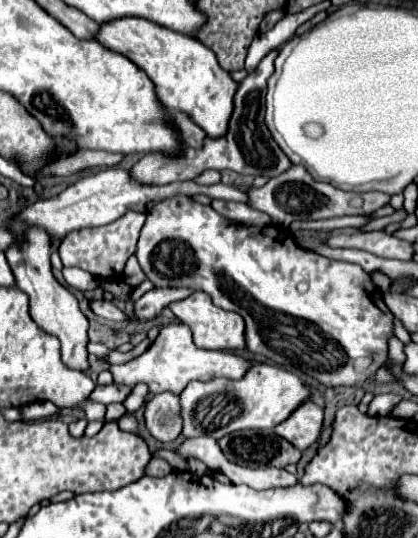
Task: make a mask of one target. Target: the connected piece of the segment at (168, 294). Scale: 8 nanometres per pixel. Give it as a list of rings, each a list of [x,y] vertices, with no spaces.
[[[155,288],[149,290],[145,296],[141,296],[135,302],[135,316],[133,320],[151,320],[161,314],[165,306],[169,306],[175,300],[187,298],[195,290],[185,290],[185,288]]]

